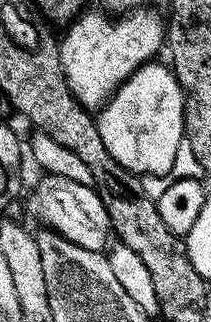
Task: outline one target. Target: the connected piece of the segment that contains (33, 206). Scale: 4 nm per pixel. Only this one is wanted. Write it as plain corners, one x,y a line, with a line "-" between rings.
44,174
41,179
28,198
28,210
41,222
39,225
61,234
70,244
78,244
78,248
102,252
109,245
112,229
109,213
95,189
57,174

